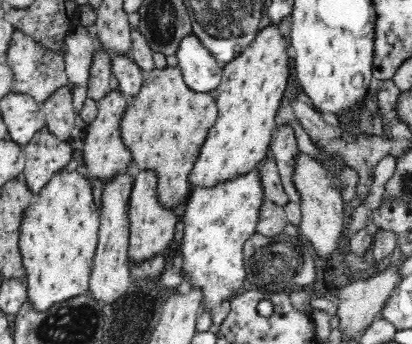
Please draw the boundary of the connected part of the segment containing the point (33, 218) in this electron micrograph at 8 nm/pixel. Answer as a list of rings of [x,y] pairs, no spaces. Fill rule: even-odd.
[[[62,170],[52,176],[24,213],[19,251],[27,280],[28,301],[38,312],[89,290],[100,226],[89,183],[88,178],[76,170]]]

